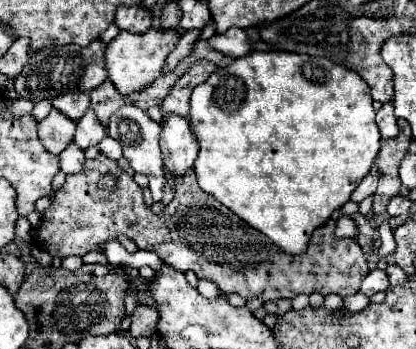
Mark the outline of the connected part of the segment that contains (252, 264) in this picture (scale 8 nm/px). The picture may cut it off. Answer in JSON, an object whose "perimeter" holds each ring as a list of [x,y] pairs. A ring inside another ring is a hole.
{"perimeter":[[[99,153],[95,159],[87,159],[83,169],[75,175],[69,175],[65,185],[53,195],[51,207],[43,213],[41,225],[35,229],[35,243],[49,251],[53,257],[83,257],[85,253],[97,251],[105,253],[103,245],[109,239],[117,239],[119,235],[127,235],[139,249],[155,251],[165,265],[171,265],[177,271],[195,271],[199,279],[209,279],[217,283],[217,287],[229,295],[229,293],[241,293],[245,299],[263,299],[263,301],[277,301],[277,299],[293,299],[299,293],[313,293],[319,291],[321,295],[337,293],[341,297],[353,295],[359,291],[361,279],[369,273],[369,265],[365,259],[363,249],[355,239],[341,239],[335,235],[337,223],[329,219],[327,225],[315,229],[309,247],[303,255],[285,255],[279,247],[273,245],[271,239],[267,239],[263,233],[255,231],[251,225],[241,221],[233,211],[225,209],[213,195],[205,193],[195,179],[195,171],[187,171],[185,175],[173,175],[175,183],[175,197],[173,201],[163,209],[163,213],[155,215],[143,201],[141,187],[135,183],[135,179],[117,165],[115,159],[105,157]],[[103,173],[113,173],[119,177],[117,191],[105,191],[97,187],[97,181]]]}

